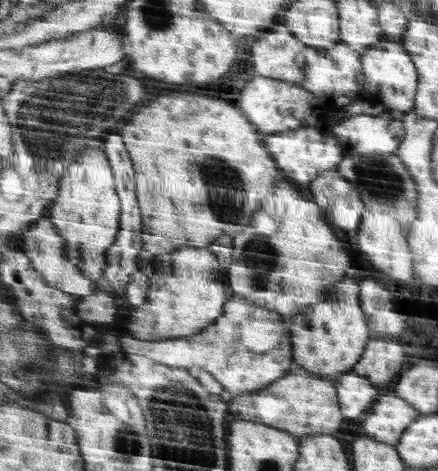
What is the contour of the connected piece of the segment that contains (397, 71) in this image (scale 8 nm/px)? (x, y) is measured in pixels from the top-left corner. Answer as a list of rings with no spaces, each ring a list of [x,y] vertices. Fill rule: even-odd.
[[[381,43],[379,47],[362,54],[364,70],[368,76],[367,88],[373,100],[381,102],[386,109],[401,110],[406,113],[416,109],[416,99],[420,87],[420,72],[408,48],[403,43]]]

